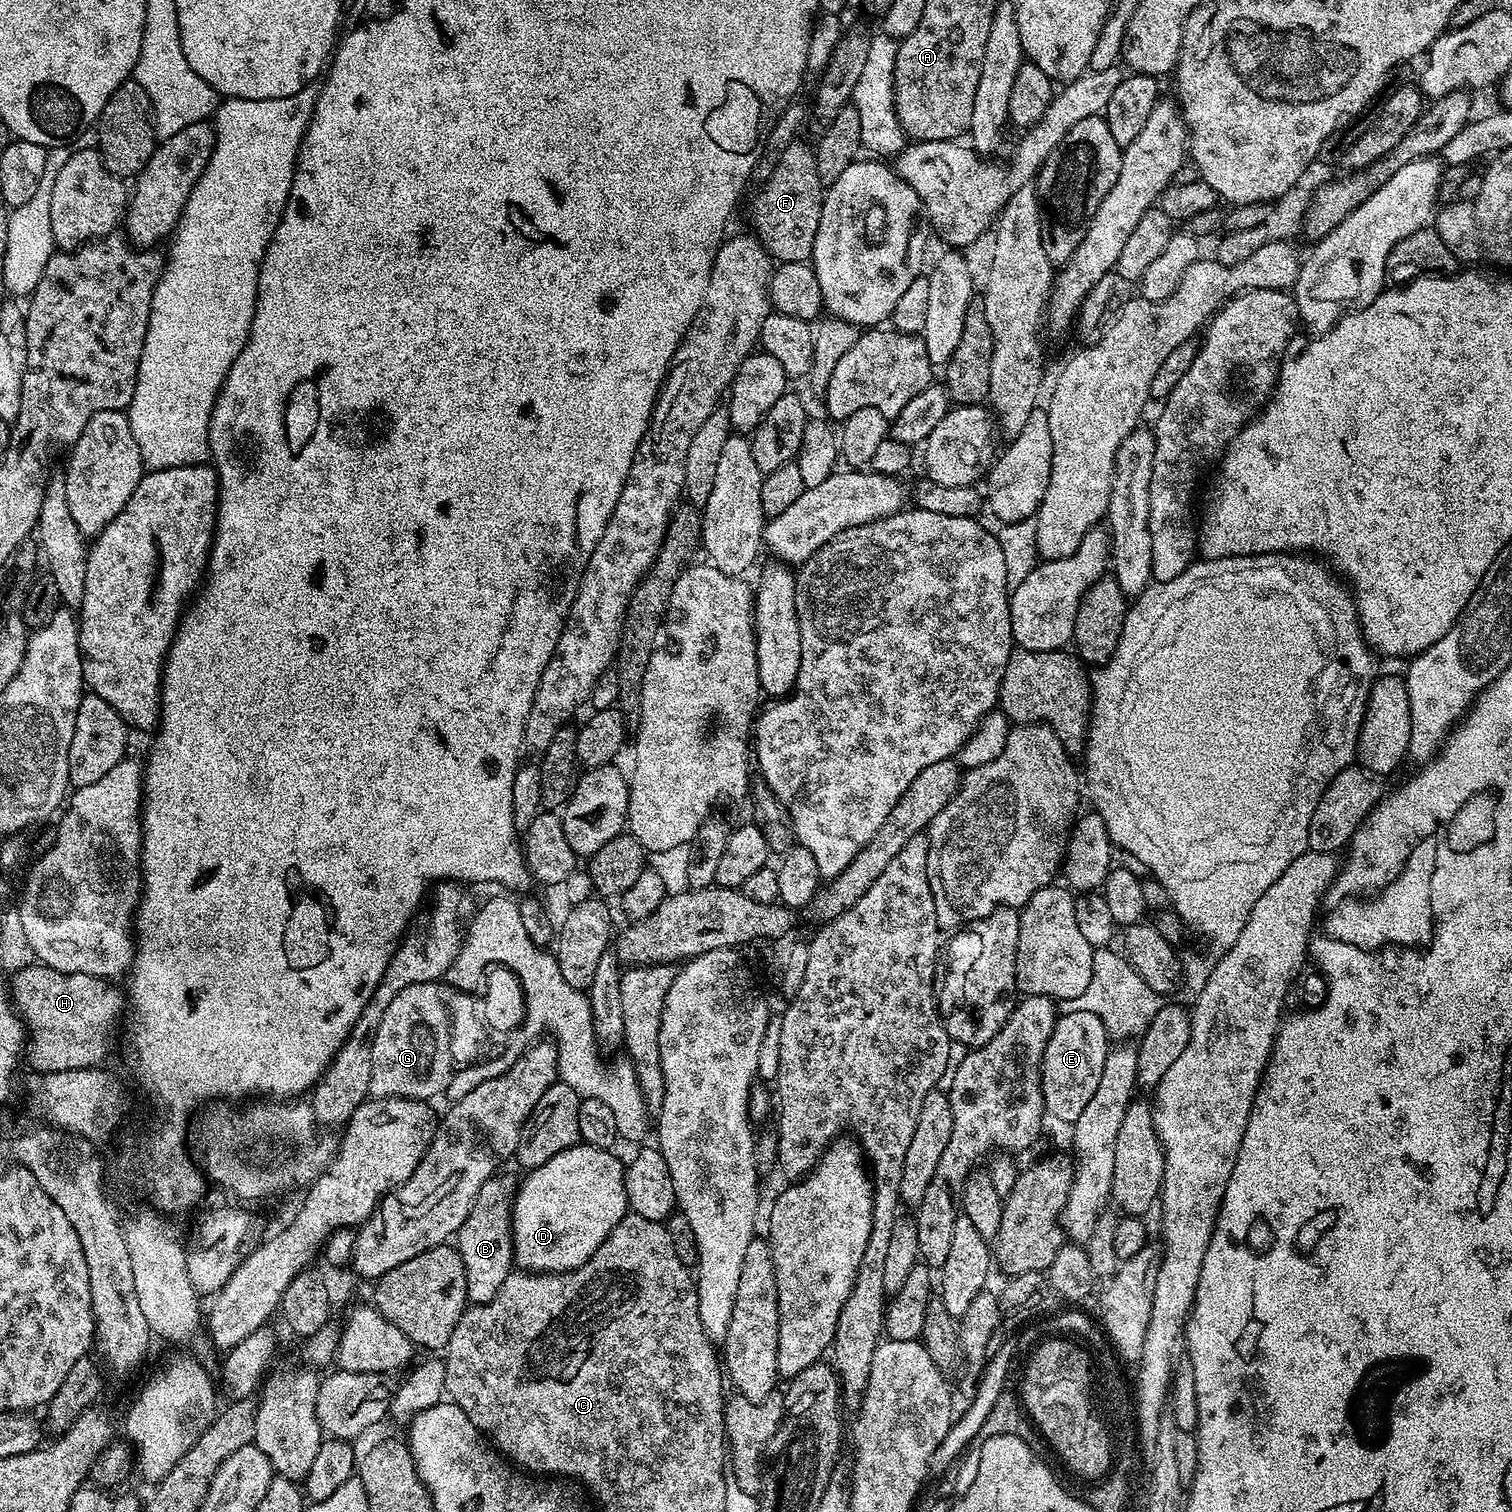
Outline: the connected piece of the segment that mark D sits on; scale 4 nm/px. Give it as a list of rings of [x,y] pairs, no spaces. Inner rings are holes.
[[[575,1144],[562,1154],[554,1154],[550,1162],[531,1169],[525,1180],[519,1181],[516,1198],[512,1202],[512,1255],[517,1269],[526,1272],[572,1272],[582,1266],[602,1246],[602,1242],[618,1226],[618,1222],[627,1216],[630,1209],[626,1198],[622,1159],[604,1146],[594,1144]]]

